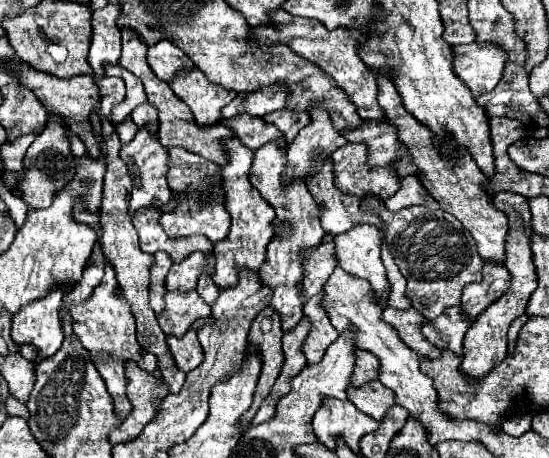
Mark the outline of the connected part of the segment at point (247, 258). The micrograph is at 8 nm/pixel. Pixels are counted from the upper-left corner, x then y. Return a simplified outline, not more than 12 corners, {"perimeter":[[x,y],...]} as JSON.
{"perimeter":[[228,139],[222,167],[232,227],[214,245],[212,281],[224,291],[240,271],[260,271],[272,207],[252,187],[254,153]]}

